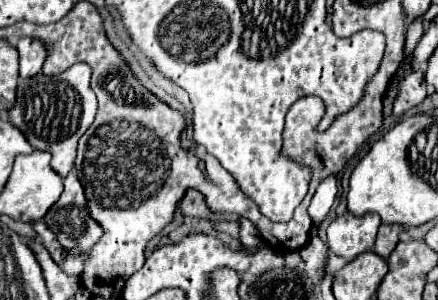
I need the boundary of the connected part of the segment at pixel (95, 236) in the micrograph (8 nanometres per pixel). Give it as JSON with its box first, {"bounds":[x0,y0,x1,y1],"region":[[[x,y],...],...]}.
{"bounds":[45,170,103,250],"region":[[[71,170],[63,180],[65,190],[45,216],[49,228],[57,234],[65,250],[89,250],[101,236],[103,228],[87,214],[87,198],[77,172]]]}

